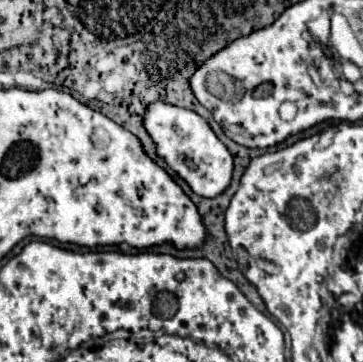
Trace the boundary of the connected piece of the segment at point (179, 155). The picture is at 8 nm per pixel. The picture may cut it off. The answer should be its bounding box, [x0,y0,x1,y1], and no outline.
[144,102,234,198]

